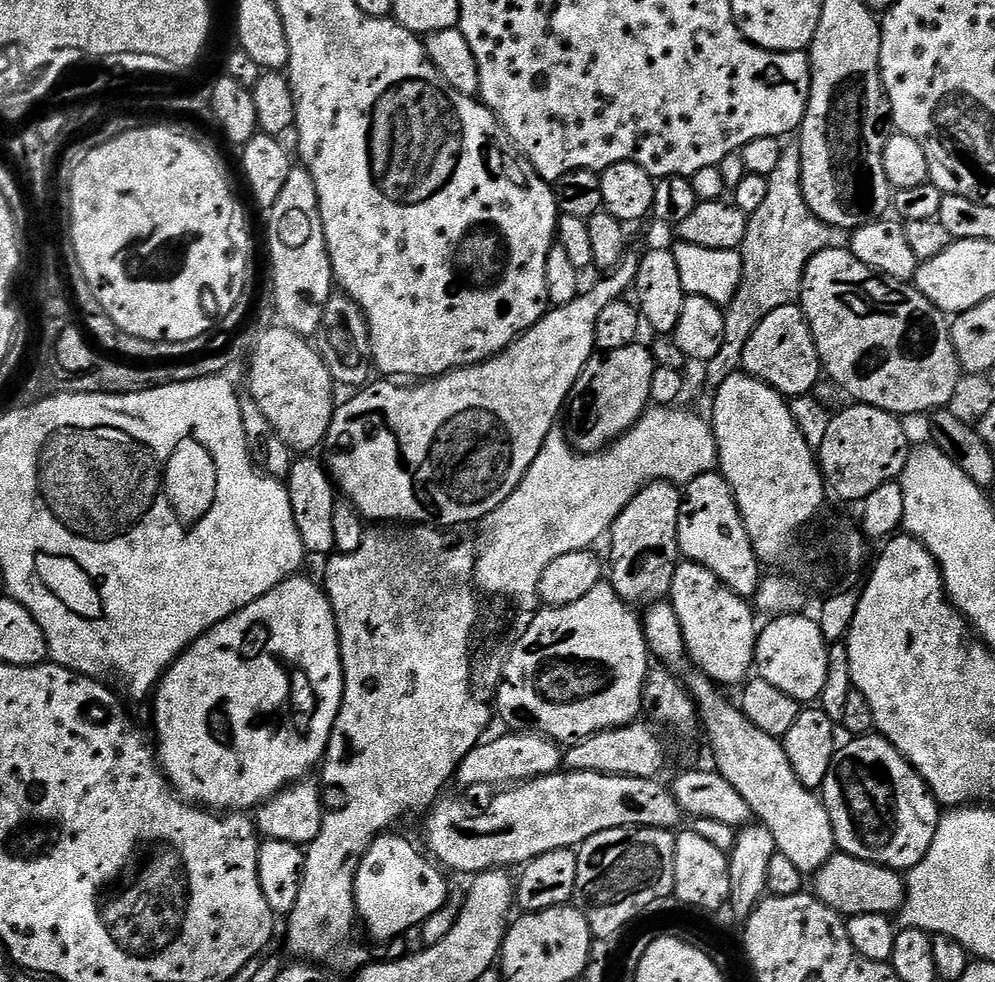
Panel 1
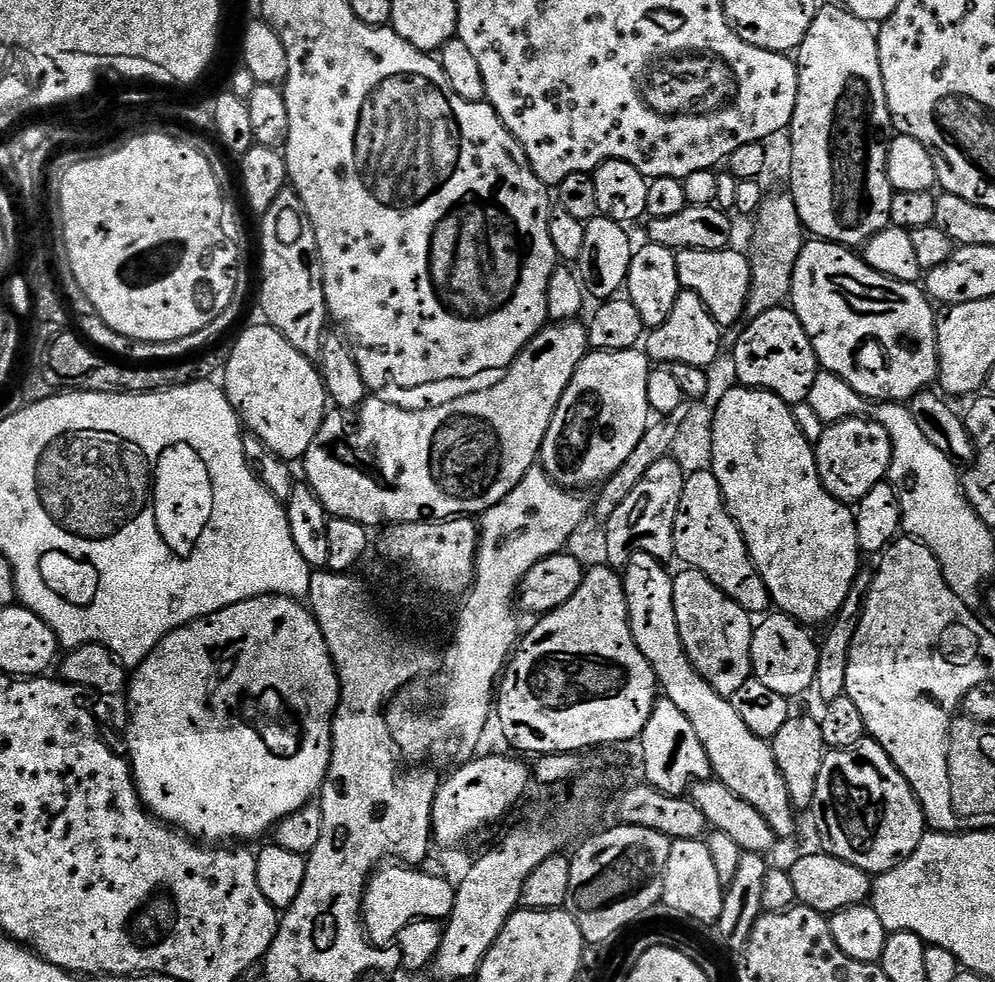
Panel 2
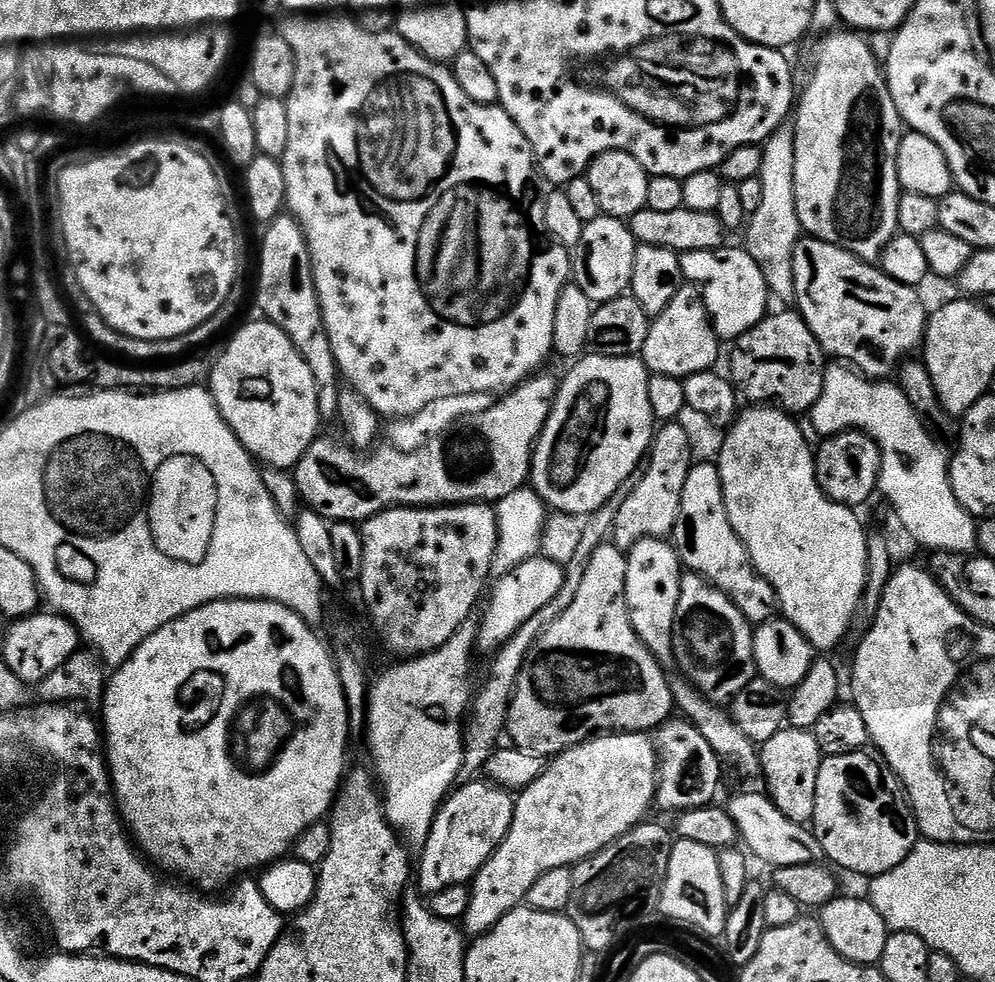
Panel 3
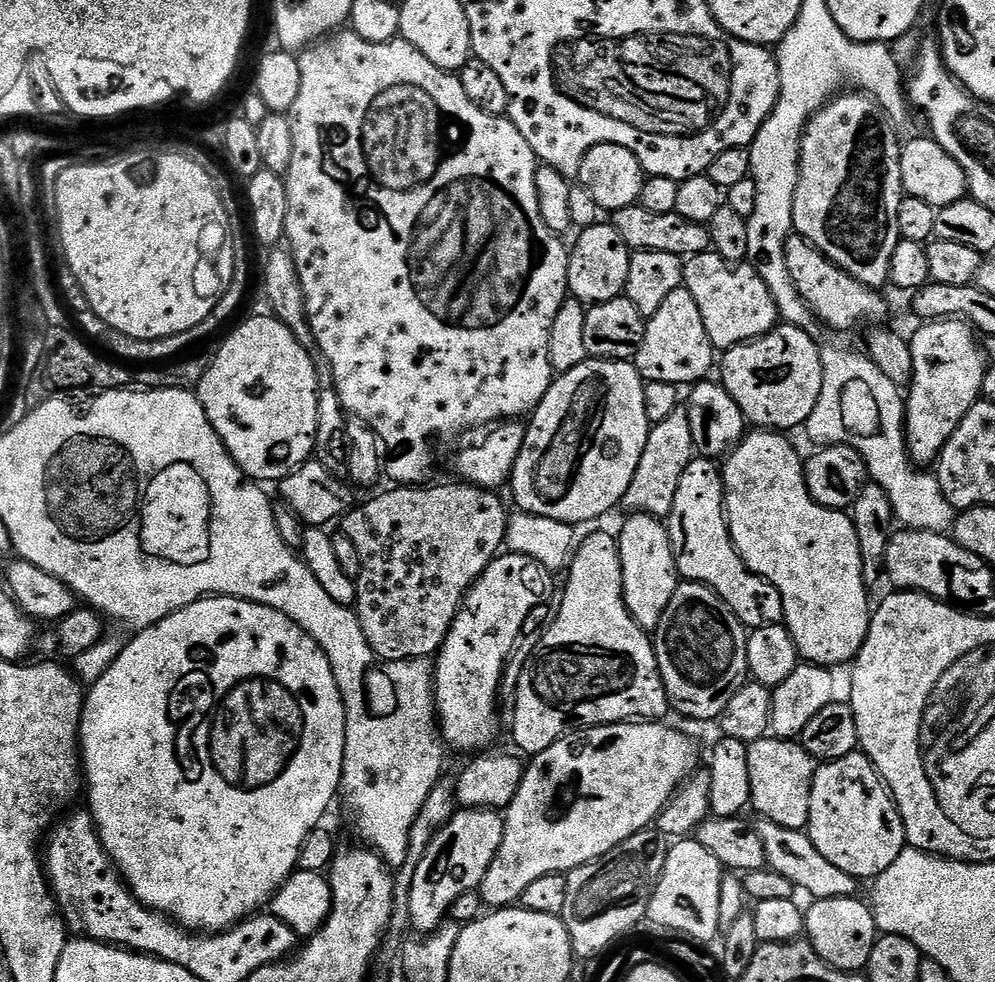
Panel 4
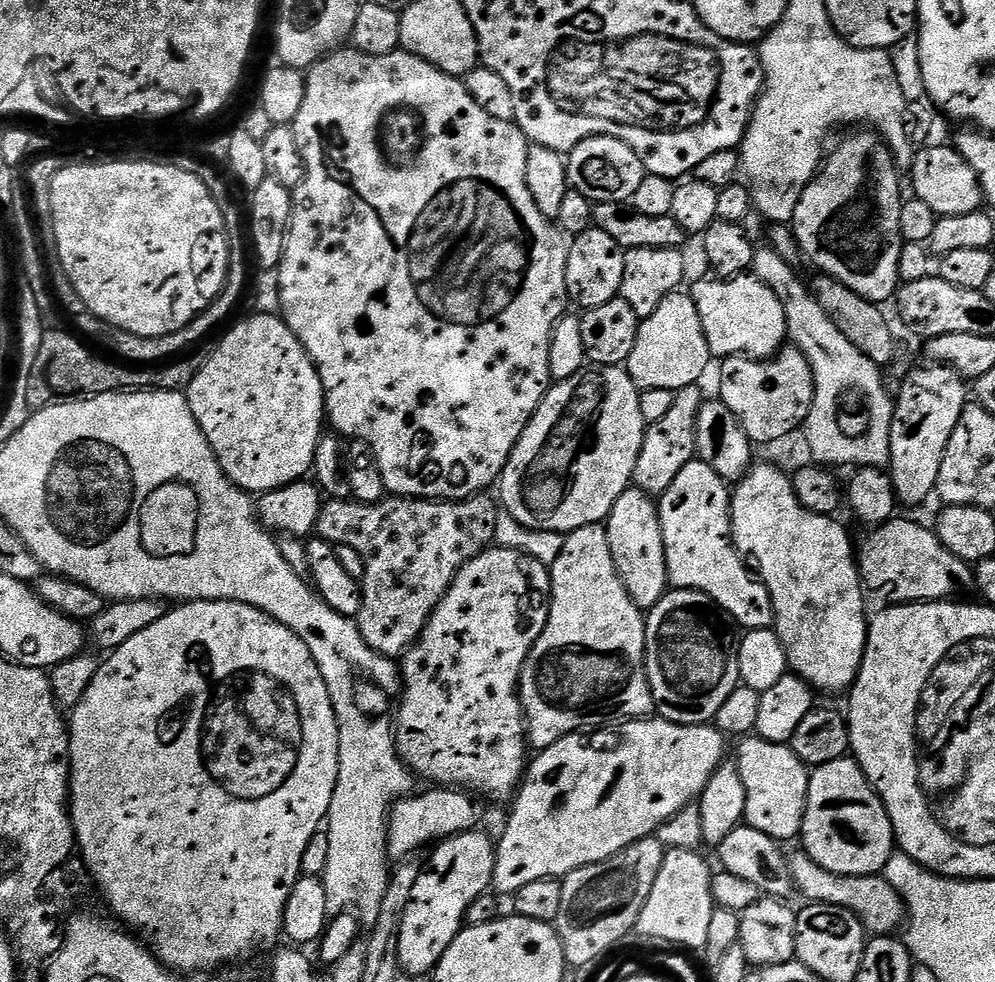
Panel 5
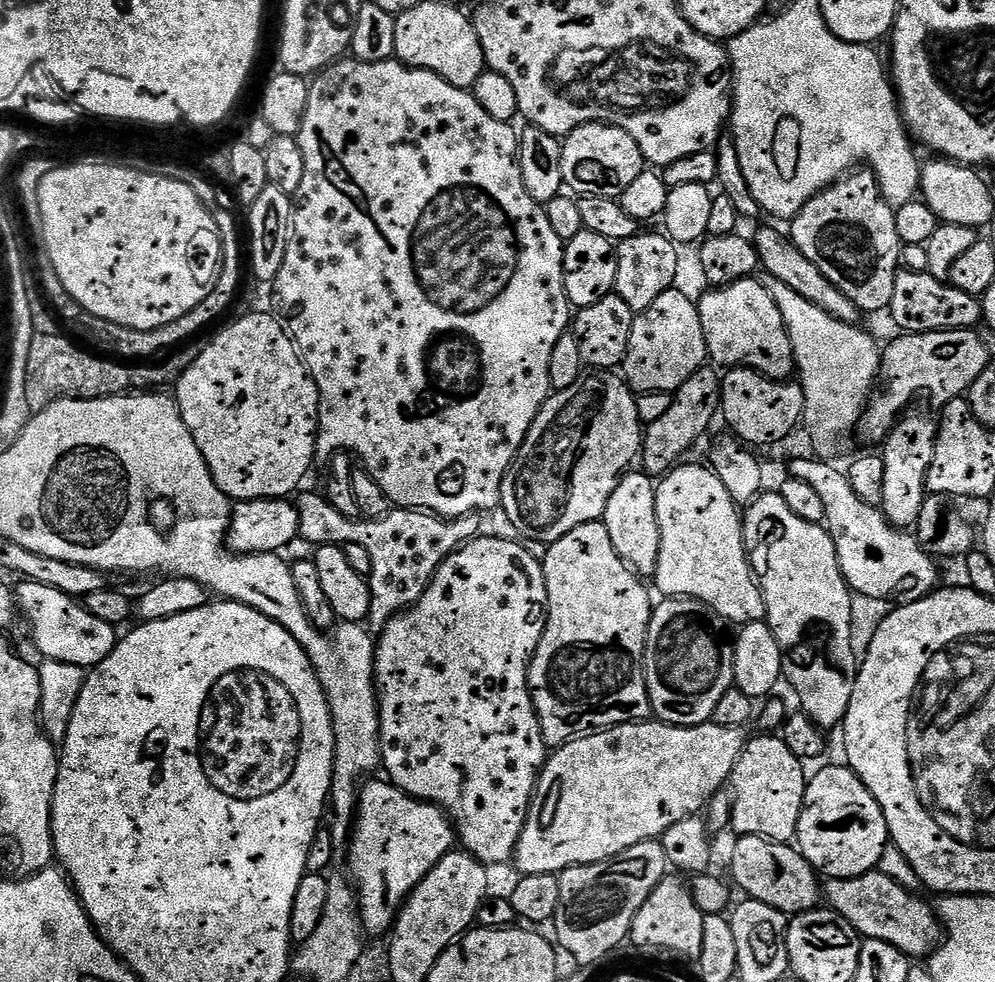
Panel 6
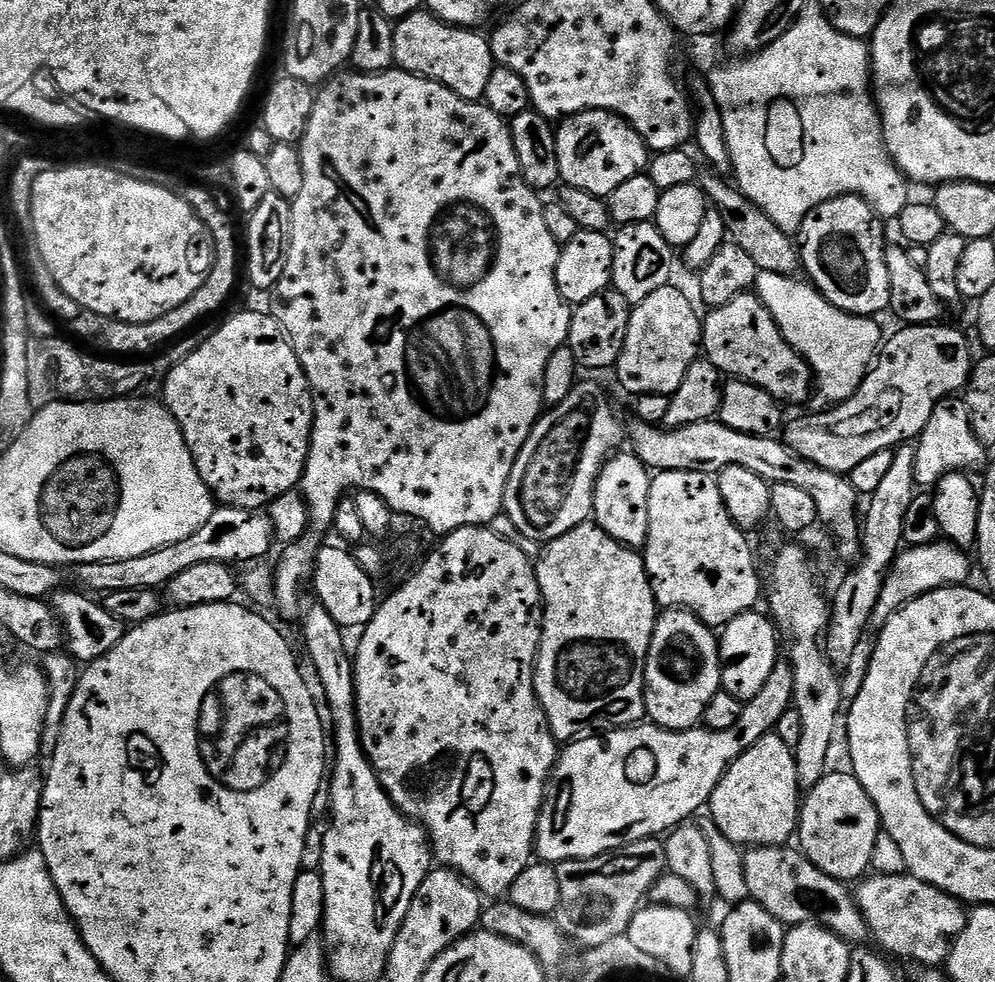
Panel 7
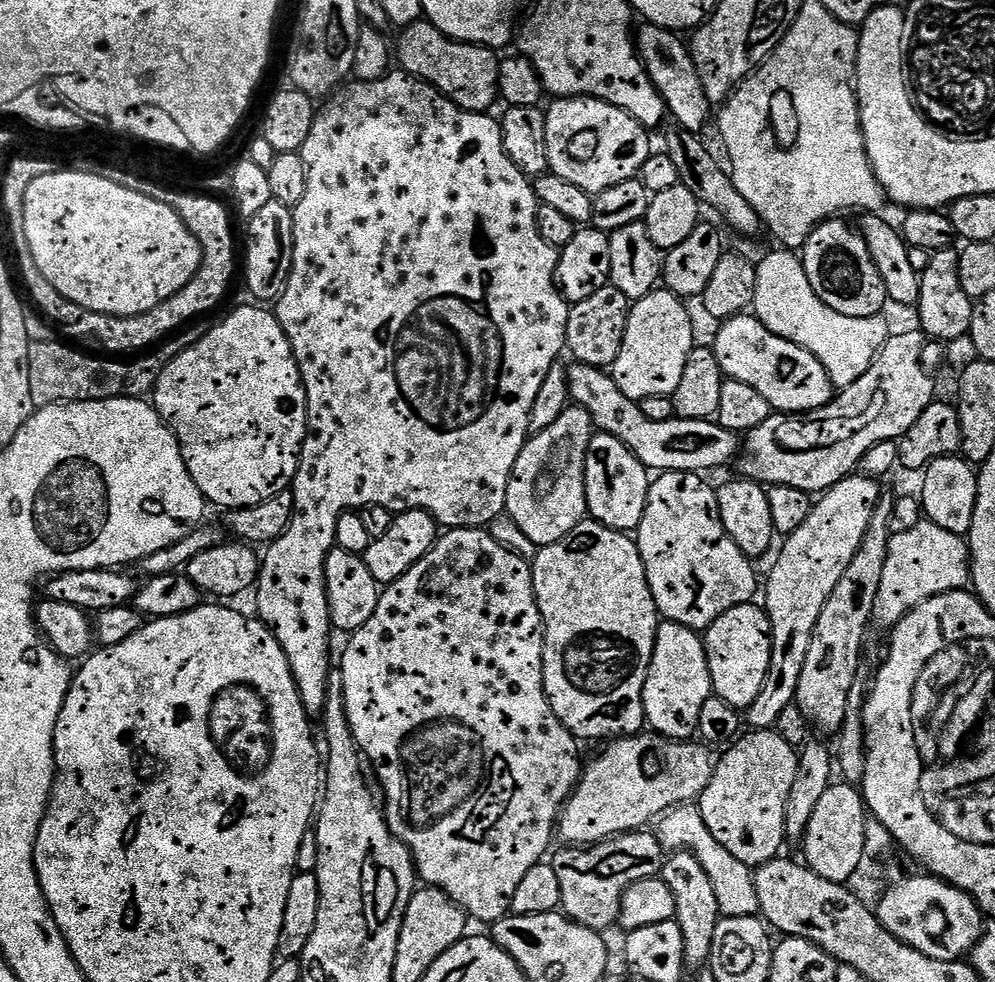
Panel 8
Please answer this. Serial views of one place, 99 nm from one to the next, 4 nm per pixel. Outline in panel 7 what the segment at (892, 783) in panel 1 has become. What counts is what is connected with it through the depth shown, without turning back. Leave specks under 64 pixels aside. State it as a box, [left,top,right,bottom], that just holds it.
[798,771,881,881]

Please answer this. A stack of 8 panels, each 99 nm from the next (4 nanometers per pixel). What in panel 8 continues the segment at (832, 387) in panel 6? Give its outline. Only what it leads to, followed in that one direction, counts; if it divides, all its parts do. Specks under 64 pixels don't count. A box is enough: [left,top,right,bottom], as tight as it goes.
[738,239,890,390]

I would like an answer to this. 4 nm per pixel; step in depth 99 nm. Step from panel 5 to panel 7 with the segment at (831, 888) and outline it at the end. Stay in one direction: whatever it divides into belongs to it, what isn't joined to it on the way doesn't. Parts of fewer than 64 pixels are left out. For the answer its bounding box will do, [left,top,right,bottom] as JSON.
[854,874,968,966]

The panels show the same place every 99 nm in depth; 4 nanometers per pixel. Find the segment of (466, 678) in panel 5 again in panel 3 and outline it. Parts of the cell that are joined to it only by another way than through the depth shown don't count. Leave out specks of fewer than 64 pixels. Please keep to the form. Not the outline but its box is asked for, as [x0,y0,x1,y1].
[478,554,566,653]

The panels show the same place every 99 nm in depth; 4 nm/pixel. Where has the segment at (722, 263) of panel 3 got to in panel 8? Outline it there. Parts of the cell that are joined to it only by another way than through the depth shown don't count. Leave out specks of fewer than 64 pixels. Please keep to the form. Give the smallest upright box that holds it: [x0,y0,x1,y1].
[710,315,832,412]

